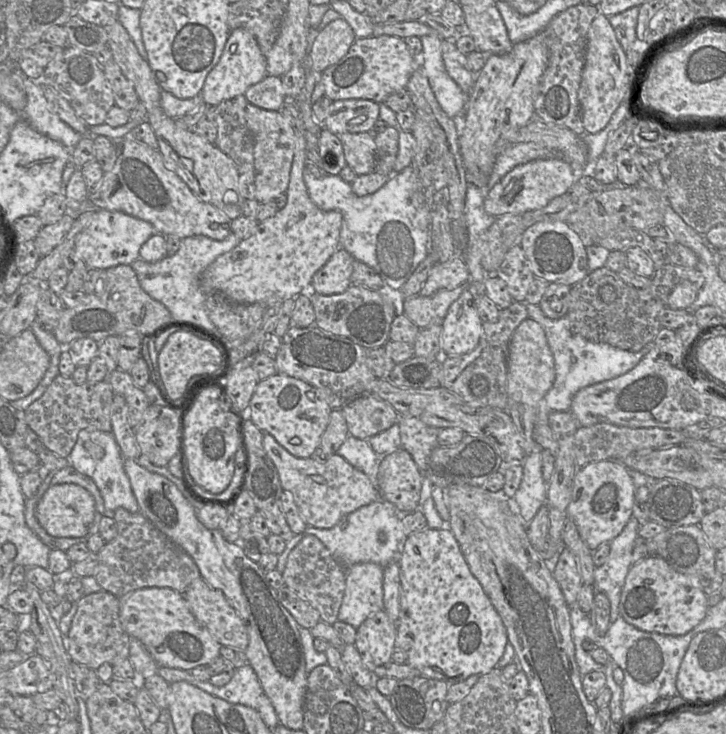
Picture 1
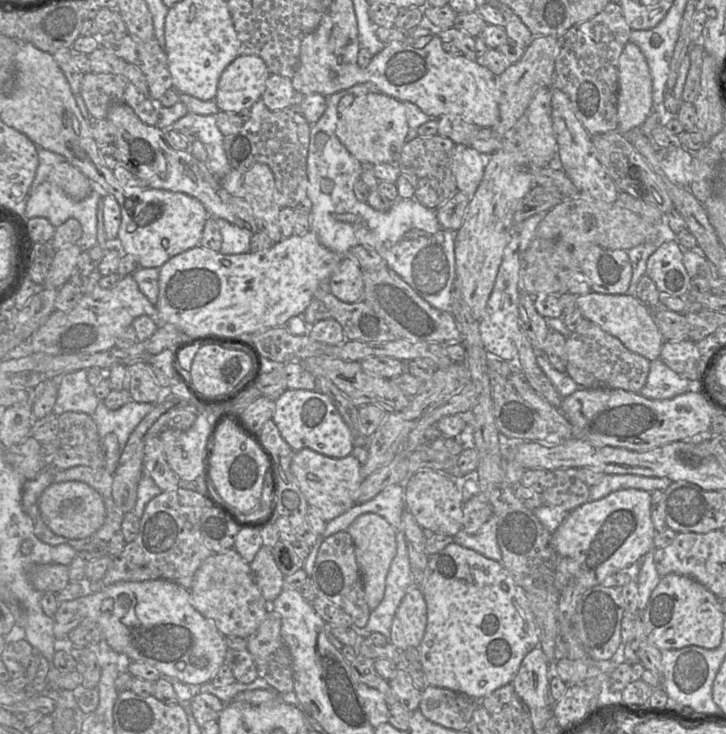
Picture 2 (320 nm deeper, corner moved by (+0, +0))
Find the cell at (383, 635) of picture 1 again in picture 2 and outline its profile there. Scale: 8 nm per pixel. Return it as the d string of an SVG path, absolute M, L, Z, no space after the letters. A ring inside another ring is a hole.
M411 586L394 615L389 643L405 650L408 647L418 647L427 624L427 606L422 590Z

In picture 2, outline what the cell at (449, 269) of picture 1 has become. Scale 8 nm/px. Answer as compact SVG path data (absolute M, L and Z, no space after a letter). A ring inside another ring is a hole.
M551 88L540 89L531 100L527 110L514 126L520 136L520 145L514 151L499 150L486 157L483 178L471 196L463 223L455 235L456 276L460 281L460 291L464 302L470 308L474 318L479 321L485 312L487 302L493 290L506 246L512 239L514 214L520 201L534 187L538 186L530 167L547 167L557 155L557 140L551 118Z

